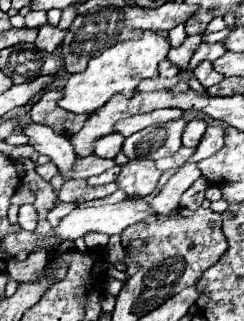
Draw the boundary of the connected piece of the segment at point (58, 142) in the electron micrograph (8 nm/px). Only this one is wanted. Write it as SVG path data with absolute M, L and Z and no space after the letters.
M29 123L21 131L25 137L29 137L29 145L41 153L51 157L51 161L57 165L58 173L55 175L50 184L55 191L59 191L64 184L64 175L73 167L73 163L79 159L71 141L65 135L57 135L51 127Z

